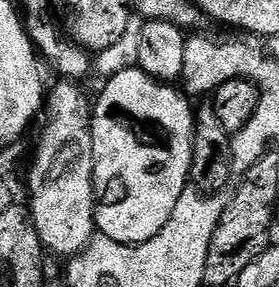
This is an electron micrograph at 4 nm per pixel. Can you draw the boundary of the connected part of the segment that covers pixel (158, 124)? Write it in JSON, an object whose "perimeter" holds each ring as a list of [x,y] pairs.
{"perimeter":[[[139,68],[121,70],[101,90],[101,95],[95,98],[95,105],[91,110],[91,125],[93,128],[93,187],[97,193],[97,230],[102,235],[119,244],[134,246],[143,244],[159,233],[171,220],[171,212],[175,212],[175,204],[179,204],[179,196],[187,193],[185,181],[188,183],[193,168],[193,136],[195,133],[195,106],[192,106],[176,85],[156,82],[149,74],[144,74]]]}

